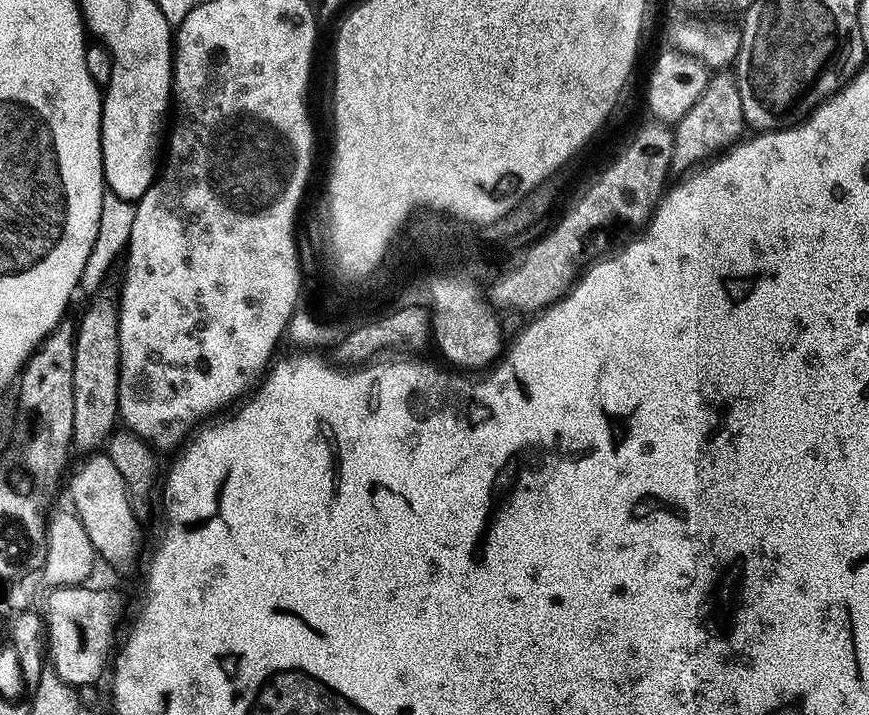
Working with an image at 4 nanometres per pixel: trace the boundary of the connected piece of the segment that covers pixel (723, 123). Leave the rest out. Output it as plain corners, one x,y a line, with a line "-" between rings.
720,70
709,75
708,84
702,90
698,102
694,102
694,106
690,106
690,110
674,125
672,172
684,174
705,162
711,161
727,152
732,145
740,143
745,132
742,102
738,98
735,75
728,70

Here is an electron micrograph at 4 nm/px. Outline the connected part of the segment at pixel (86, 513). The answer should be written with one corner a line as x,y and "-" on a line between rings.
104,452
88,454
84,461
71,472
66,480
72,502
71,507
82,522
87,537
90,538
101,561
106,560
116,568
126,568
132,565
138,554
138,540
141,525
133,516
129,504
124,478
111,458

